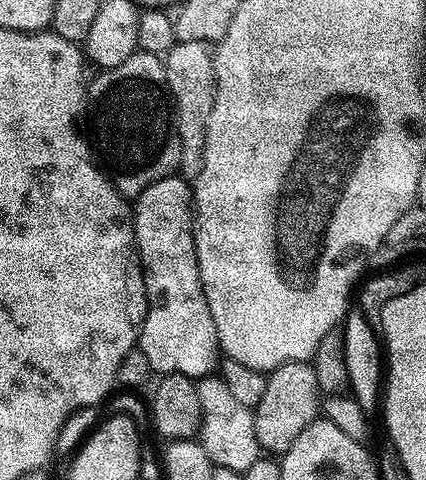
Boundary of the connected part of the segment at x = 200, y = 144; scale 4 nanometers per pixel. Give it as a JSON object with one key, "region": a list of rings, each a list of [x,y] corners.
{"region":[[[176,41],[171,50],[165,54],[167,66],[167,87],[170,100],[173,102],[173,120],[175,130],[179,132],[183,154],[179,164],[182,176],[187,179],[194,179],[201,175],[203,166],[203,148],[205,147],[205,135],[209,115],[213,111],[215,102],[215,55],[212,46],[205,41]]]}

